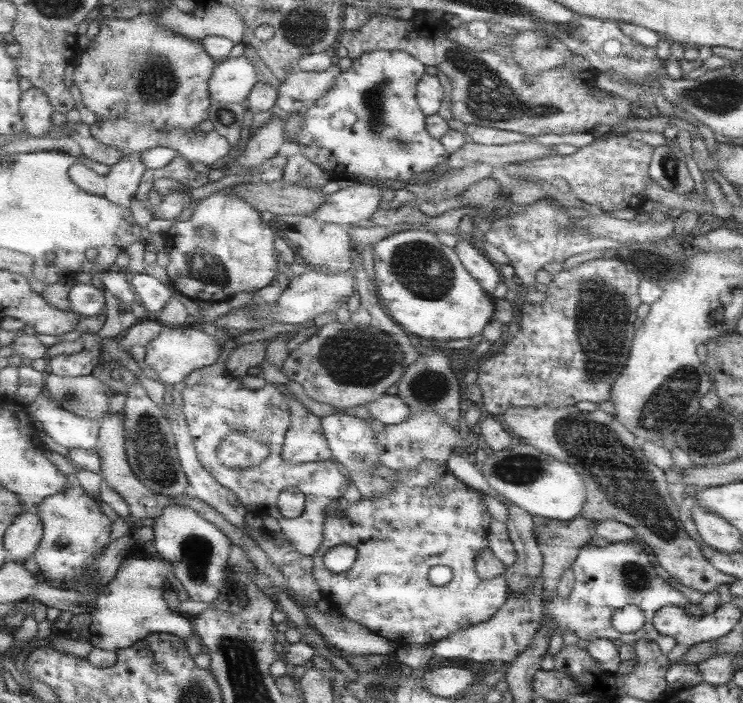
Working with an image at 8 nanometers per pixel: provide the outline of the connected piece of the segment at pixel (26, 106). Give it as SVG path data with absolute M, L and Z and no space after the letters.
M31 86L29 90L23 92L23 102L21 102L21 112L27 122L27 134L31 136L53 136L53 124L51 124L51 114L57 112L55 104L51 98L45 94L45 90Z

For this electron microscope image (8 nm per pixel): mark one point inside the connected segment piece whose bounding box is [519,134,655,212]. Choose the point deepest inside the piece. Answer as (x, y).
(614, 174)

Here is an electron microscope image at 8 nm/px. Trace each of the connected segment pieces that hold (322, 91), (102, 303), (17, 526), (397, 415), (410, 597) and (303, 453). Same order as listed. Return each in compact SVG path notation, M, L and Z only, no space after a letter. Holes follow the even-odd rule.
M337 62L323 70L323 72L303 72L303 70L295 70L289 72L287 80L281 84L281 96L291 96L295 102L303 102L305 106L309 104L317 104L323 96L327 96L335 84L337 78L343 74L345 70L341 70L337 66Z
M79 284L71 290L71 312L83 318L99 318L107 316L107 294L95 288L93 284Z
M21 514L15 524L5 534L5 548L9 552L7 562L25 562L35 556L39 544L43 542L45 526L39 514Z
M385 394L385 396L365 404L365 408L367 408L367 412L369 412L369 416L373 420L383 422L385 426L401 424L401 422L405 422L405 420L409 420L413 416L411 406L403 398L399 398L397 394L395 396Z
M423 462L413 470L401 470L393 476L393 490L383 496L365 498L343 508L341 500L335 500L329 508L325 522L325 538L315 558L315 580L321 586L325 602L331 604L341 616L363 624L375 634L389 638L399 648L411 648L421 644L437 644L477 624L487 624L495 614L511 600L511 586L505 576L491 580L479 578L477 558L485 550L491 550L491 526L493 516L485 506L481 490L471 488L467 482L449 472L447 466ZM341 544L359 548L359 558L347 574L331 572L325 566L325 554ZM433 566L451 566L455 578L447 586L433 586L429 572Z
M287 394L293 412L293 424L283 448L283 462L287 466L299 466L307 462L335 462L333 450L323 434L323 418L311 414L301 402Z

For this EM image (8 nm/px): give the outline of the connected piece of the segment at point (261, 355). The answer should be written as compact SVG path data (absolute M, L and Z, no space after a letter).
M265 340L239 346L239 348L229 356L229 362L227 362L229 372L231 372L233 376L237 376L237 378L249 376L249 370L251 370L251 368L263 366L263 362L267 362L267 348L269 348L269 342L265 342Z

